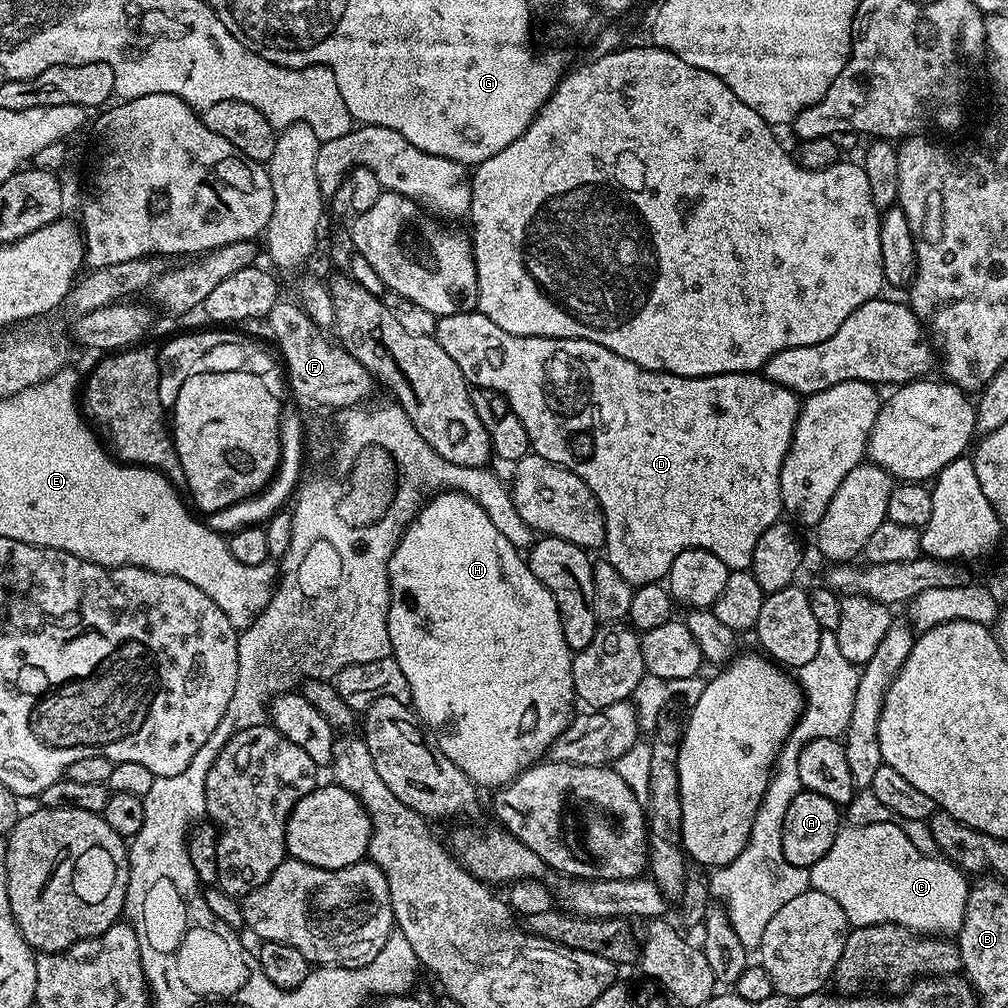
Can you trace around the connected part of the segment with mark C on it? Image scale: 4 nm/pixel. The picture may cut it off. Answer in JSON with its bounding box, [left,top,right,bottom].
[808,822,970,938]

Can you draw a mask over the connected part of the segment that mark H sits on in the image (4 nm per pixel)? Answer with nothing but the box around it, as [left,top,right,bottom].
[388,490,578,790]

